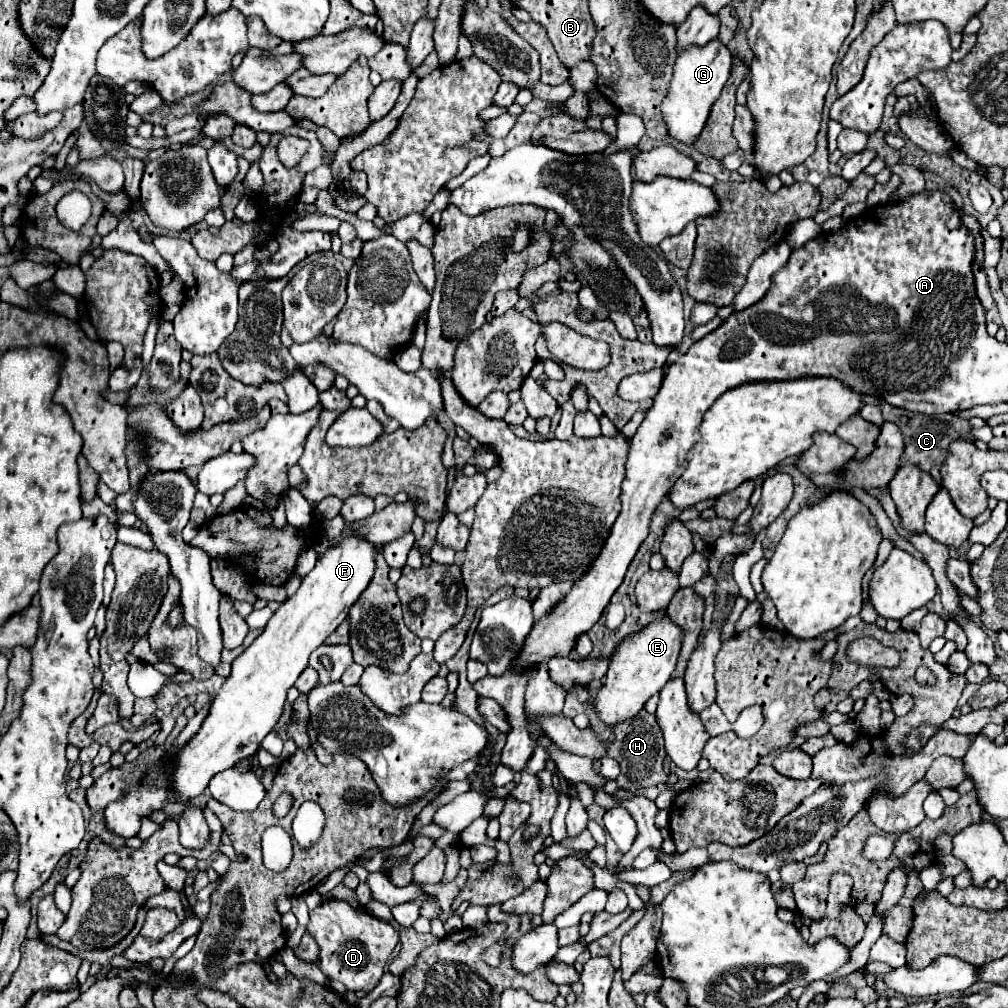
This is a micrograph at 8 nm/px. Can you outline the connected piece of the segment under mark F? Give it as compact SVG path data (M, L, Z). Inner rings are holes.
M350 533L338 545L332 545L318 557L316 567L302 577L296 595L280 605L280 609L270 617L262 635L256 637L254 643L232 663L230 677L212 699L208 719L204 719L204 725L188 747L176 753L176 771L172 777L174 793L164 789L146 791L136 785L126 791L122 801L114 801L106 807L106 825L116 835L134 837L140 829L140 819L148 817L154 809L162 809L164 801L186 801L202 795L216 773L234 767L236 761L258 751L262 739L274 729L282 715L286 691L308 667L310 653L322 645L332 631L336 631L336 627L348 617L350 607L370 585L378 553L380 545L370 543L360 533Z

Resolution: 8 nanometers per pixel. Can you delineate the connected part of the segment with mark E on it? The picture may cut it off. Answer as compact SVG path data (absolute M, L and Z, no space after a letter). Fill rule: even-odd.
M664 615L644 625L642 629L628 633L616 645L612 661L610 661L610 669L601 679L604 685L594 699L602 721L606 721L612 727L620 721L626 721L638 715L644 703L666 685L672 671L676 669L676 659L680 655L682 637L684 637L682 627L676 625L668 615Z

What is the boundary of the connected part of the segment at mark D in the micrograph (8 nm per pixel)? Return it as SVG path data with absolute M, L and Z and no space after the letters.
M328 899L322 905L318 905L316 909L310 911L310 923L306 927L306 933L312 935L320 947L320 969L328 979L340 981L342 985L346 985L348 991L372 991L372 987L376 987L376 983L380 981L384 967L388 963L390 953L394 951L394 947L400 941L400 933L384 919L378 919L366 911L360 911L358 907L350 905L344 899Z

